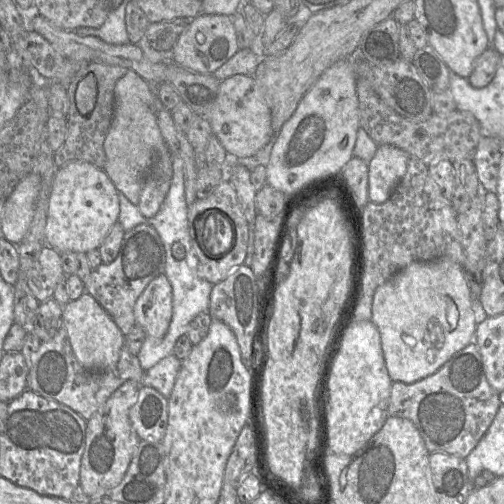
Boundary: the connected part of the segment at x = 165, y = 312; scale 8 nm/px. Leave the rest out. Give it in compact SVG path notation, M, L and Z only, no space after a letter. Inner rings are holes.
M165 274L154 278L138 297L134 317L147 336L166 335L172 319L172 287Z

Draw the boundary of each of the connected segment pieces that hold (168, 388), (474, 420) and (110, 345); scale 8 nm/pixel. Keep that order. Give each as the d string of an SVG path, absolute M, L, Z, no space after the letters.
M174 354L165 357L145 371L140 387L152 387L165 398L169 398L179 374L181 362Z
M475 340L434 374L412 384L393 382L389 399L389 415L412 421L429 453L446 452L464 459L485 434L499 407L499 393L487 381Z
M84 292L77 300L69 301L64 306L62 325L68 333L73 353L84 369L107 372L116 366L125 345L125 336L89 293Z

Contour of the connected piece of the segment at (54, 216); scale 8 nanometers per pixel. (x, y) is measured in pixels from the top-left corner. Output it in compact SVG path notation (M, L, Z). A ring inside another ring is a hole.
M86 161L58 168L48 200L45 243L60 253L98 249L119 218L118 190L103 169Z

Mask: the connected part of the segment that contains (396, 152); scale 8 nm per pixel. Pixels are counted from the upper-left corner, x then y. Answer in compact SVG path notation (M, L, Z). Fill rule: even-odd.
M379 145L369 162L369 201L385 203L404 177L410 155L393 145Z

